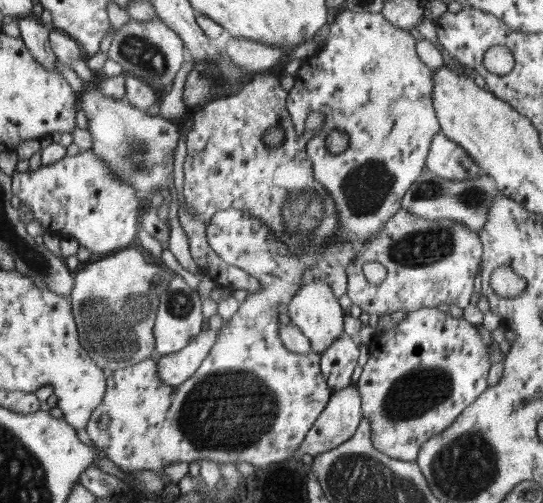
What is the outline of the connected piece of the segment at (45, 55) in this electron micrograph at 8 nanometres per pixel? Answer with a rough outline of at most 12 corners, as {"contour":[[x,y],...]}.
{"contour":[[31,16],[17,21],[28,50],[37,62],[56,70],[49,44],[52,28]]}

